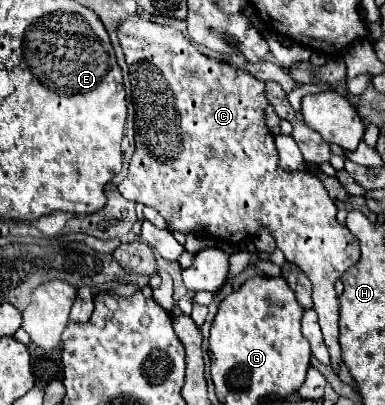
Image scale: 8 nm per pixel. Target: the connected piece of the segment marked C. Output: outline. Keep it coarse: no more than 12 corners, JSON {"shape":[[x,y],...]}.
{"shape":[[128,16],[124,198],[184,234],[266,226],[312,282],[360,258],[322,182],[278,164],[264,84]]}

